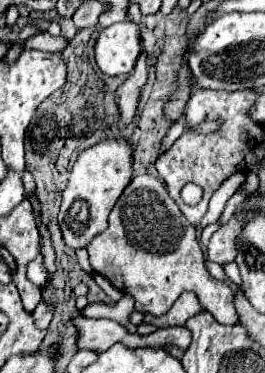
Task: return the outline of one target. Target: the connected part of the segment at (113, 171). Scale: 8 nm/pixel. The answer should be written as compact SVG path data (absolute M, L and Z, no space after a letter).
M125 137L103 139L93 147L85 149L77 157L71 169L67 189L63 191L61 211L57 215L63 239L69 247L73 249L87 247L93 235L107 227L107 215L113 209L119 195L123 193L123 189L129 185L131 177L133 177L133 147L131 141Z

